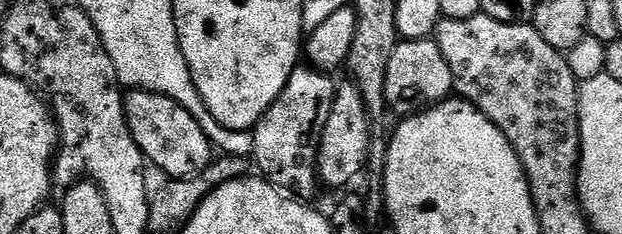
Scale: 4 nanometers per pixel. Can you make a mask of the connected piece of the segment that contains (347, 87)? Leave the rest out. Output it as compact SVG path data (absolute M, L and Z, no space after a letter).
M353 81L339 85L334 91L332 112L328 116L328 124L324 124L322 138L318 141L318 176L323 187L346 186L358 173L365 171L370 156L370 125L372 119L366 110L364 96Z

